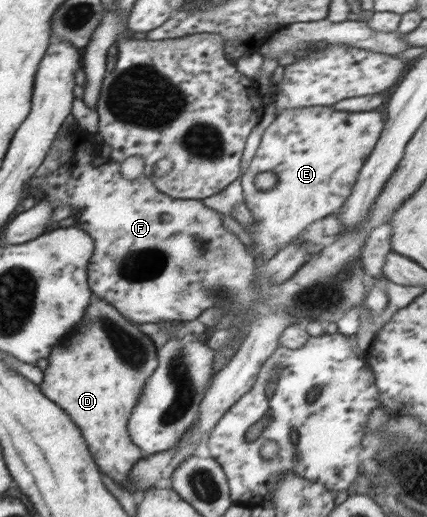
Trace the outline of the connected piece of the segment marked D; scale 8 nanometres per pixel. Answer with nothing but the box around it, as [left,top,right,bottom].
[38,295,159,493]

